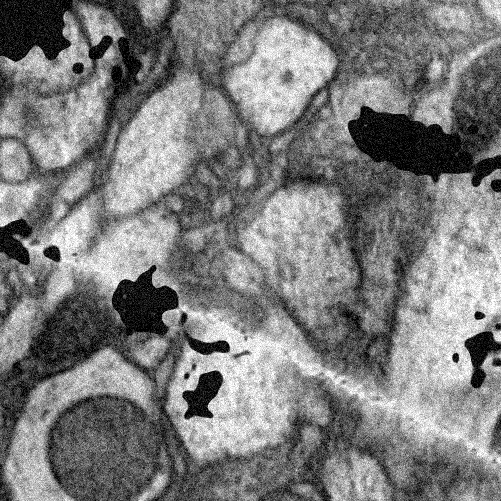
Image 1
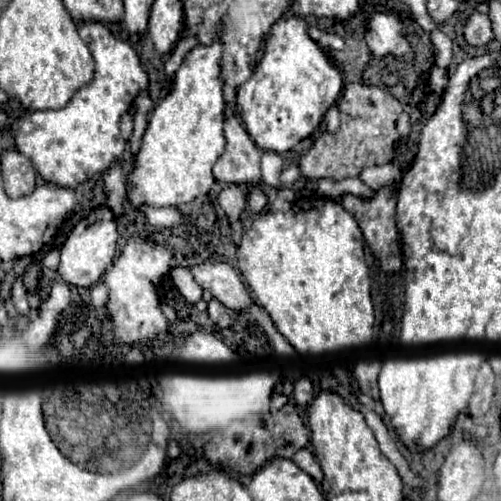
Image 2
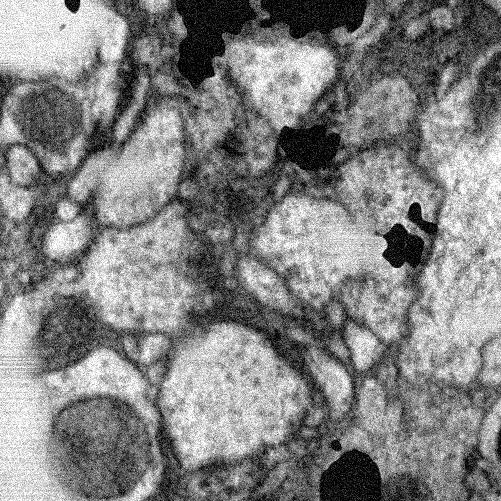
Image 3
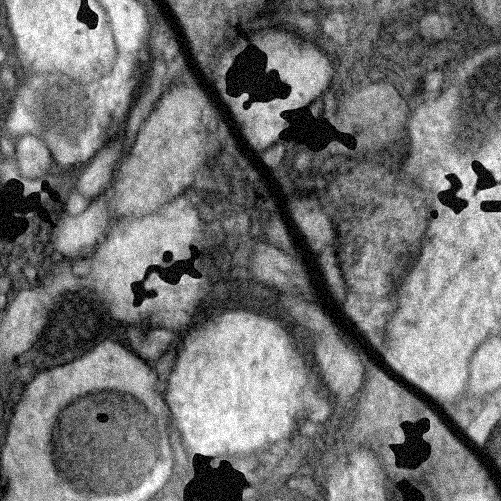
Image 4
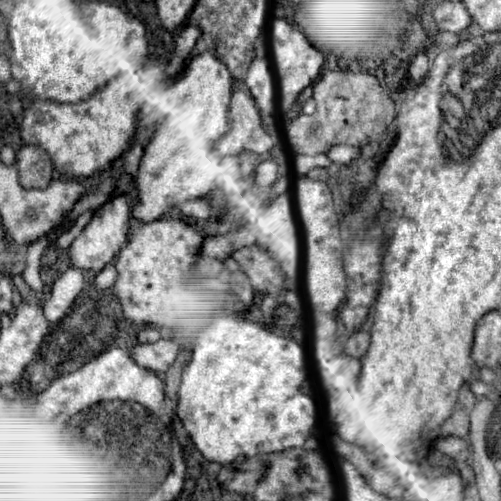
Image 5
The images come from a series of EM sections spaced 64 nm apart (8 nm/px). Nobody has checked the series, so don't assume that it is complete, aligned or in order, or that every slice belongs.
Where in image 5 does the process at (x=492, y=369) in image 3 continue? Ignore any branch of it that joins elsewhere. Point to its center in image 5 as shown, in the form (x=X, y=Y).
(x=491, y=338)

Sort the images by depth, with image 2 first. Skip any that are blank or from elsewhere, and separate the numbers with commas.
2, 5, 1, 4, 3

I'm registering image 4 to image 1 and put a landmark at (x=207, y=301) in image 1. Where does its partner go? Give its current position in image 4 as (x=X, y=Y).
(x=228, y=291)

